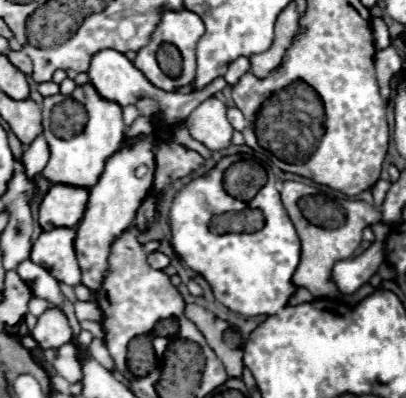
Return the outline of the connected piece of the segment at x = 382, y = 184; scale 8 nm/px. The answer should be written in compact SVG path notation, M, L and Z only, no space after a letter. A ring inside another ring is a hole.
M378 181L374 187L372 187L372 195L374 195L374 207L376 209L380 209L382 207L382 203L384 203L384 197L386 197L386 193L388 193L388 189L390 189L390 181Z

